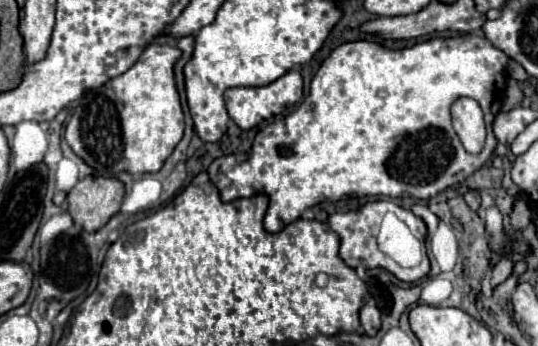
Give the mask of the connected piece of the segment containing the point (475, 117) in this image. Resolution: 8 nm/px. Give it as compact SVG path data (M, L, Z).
M466 96L458 98L452 104L452 124L454 124L458 138L462 140L464 148L470 154L478 154L482 150L484 138L486 138L484 118L482 118L482 110L480 110L478 102L472 98L466 98Z

